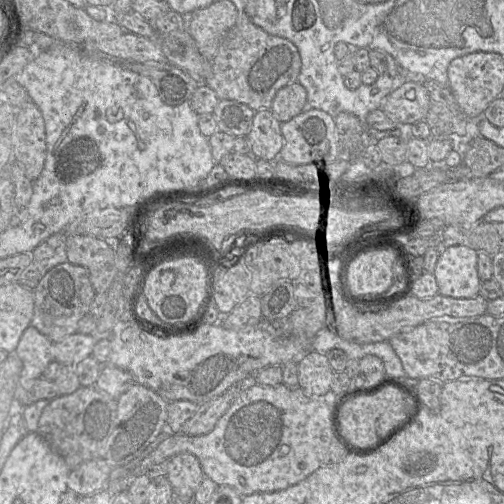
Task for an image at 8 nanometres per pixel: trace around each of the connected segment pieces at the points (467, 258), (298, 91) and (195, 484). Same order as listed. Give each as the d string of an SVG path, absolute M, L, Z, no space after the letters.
M453 245L443 249L433 272L438 294L464 299L477 296L481 283L477 255L478 252L467 245Z
M297 81L281 88L275 95L270 107L274 116L286 122L307 108L307 92Z
M181 453L169 460L167 479L175 496L193 501L194 495L206 476L196 456Z

